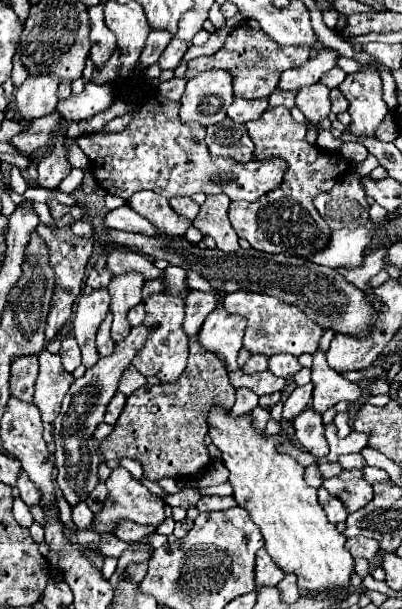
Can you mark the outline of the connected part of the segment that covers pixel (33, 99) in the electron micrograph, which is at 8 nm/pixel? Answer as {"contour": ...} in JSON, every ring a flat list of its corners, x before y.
{"contour":[[40,74,38,78,26,78,26,82,16,90,18,112,28,118,40,118,52,114,58,104,58,78,54,74]]}

